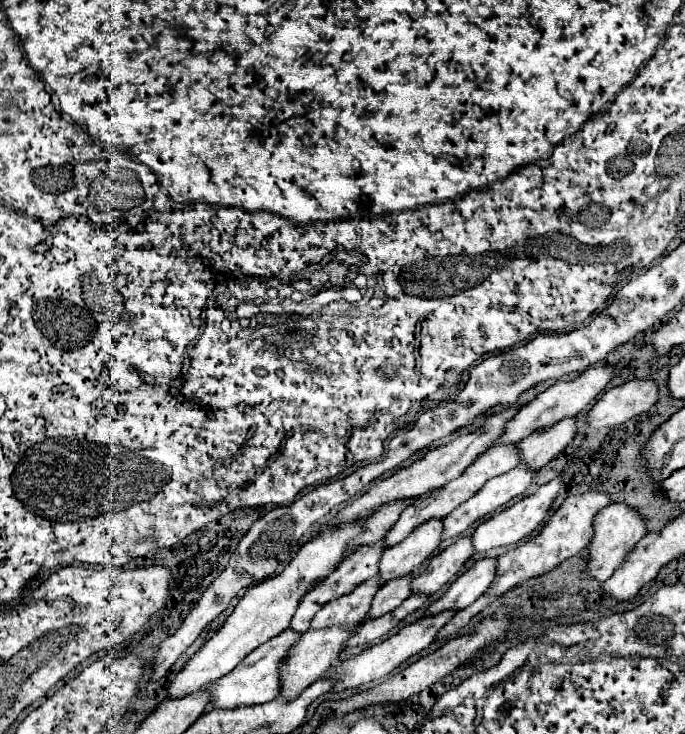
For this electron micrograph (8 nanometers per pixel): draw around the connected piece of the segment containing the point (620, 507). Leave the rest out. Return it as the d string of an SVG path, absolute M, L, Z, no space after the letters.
M609 504L603 510L599 510L599 514L595 516L593 522L593 538L589 542L589 562L587 562L587 570L581 576L589 576L597 582L605 582L623 562L623 558L627 556L627 552L645 536L645 522L643 518L639 518L639 514L635 514L633 508L625 506L625 504Z

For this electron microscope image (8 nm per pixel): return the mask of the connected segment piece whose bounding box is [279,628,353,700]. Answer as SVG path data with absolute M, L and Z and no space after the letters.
M327 628L327 630L307 630L305 634L299 636L299 642L295 642L295 646L291 646L291 650L287 650L287 656L283 658L281 666L279 666L279 696L283 700L293 700L297 694L301 694L307 686L311 686L315 680L319 680L319 676L337 662L339 652L341 652L341 644L345 640L349 640L353 636L353 632L341 630L341 628Z

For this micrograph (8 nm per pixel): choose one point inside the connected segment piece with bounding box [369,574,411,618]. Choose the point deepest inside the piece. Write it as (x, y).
(389, 597)

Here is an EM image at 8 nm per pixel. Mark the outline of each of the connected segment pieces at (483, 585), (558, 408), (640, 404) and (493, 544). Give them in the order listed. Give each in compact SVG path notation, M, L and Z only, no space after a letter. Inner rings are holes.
M485 558L475 562L465 574L461 574L451 586L449 590L433 600L421 618L425 616L437 616L441 612L459 612L463 608L467 608L471 602L475 602L481 594L487 592L487 588L491 586L495 578L495 558Z
M603 366L603 368L589 368L585 370L583 374L579 374L575 380L569 380L569 382L557 382L553 384L551 388L547 388L545 392L541 392L533 402L525 404L511 422L507 422L507 426L503 428L503 434L491 444L491 446L497 446L497 444L507 444L507 442L519 442L523 438L527 438L531 432L535 430L545 430L545 428L551 428L555 426L555 422L561 422L563 418L573 418L577 416L581 410L585 410L597 396L599 392L605 388L605 384L615 376L615 368L613 366Z
M631 380L613 390L607 390L599 402L587 412L587 424L591 428L617 426L633 416L649 412L657 402L655 380Z
M557 476L555 480L547 482L545 486L541 486L535 494L519 500L517 504L513 504L511 508L505 508L503 512L497 512L493 514L489 520L485 520L483 524L479 524L471 536L473 540L473 552L475 554L485 554L493 548L503 548L503 546L511 546L511 544L517 544L519 540L523 540L525 536L529 536L545 518L551 502L557 498L559 494L559 488L561 488L561 476Z

